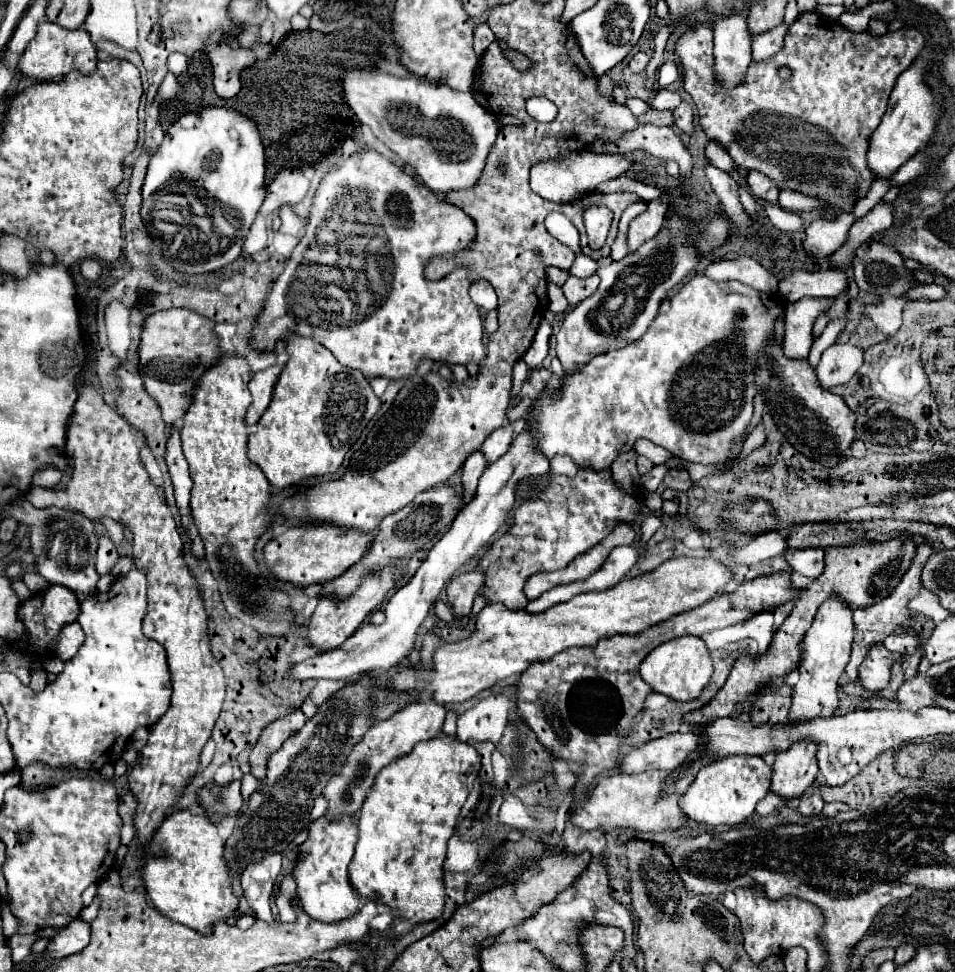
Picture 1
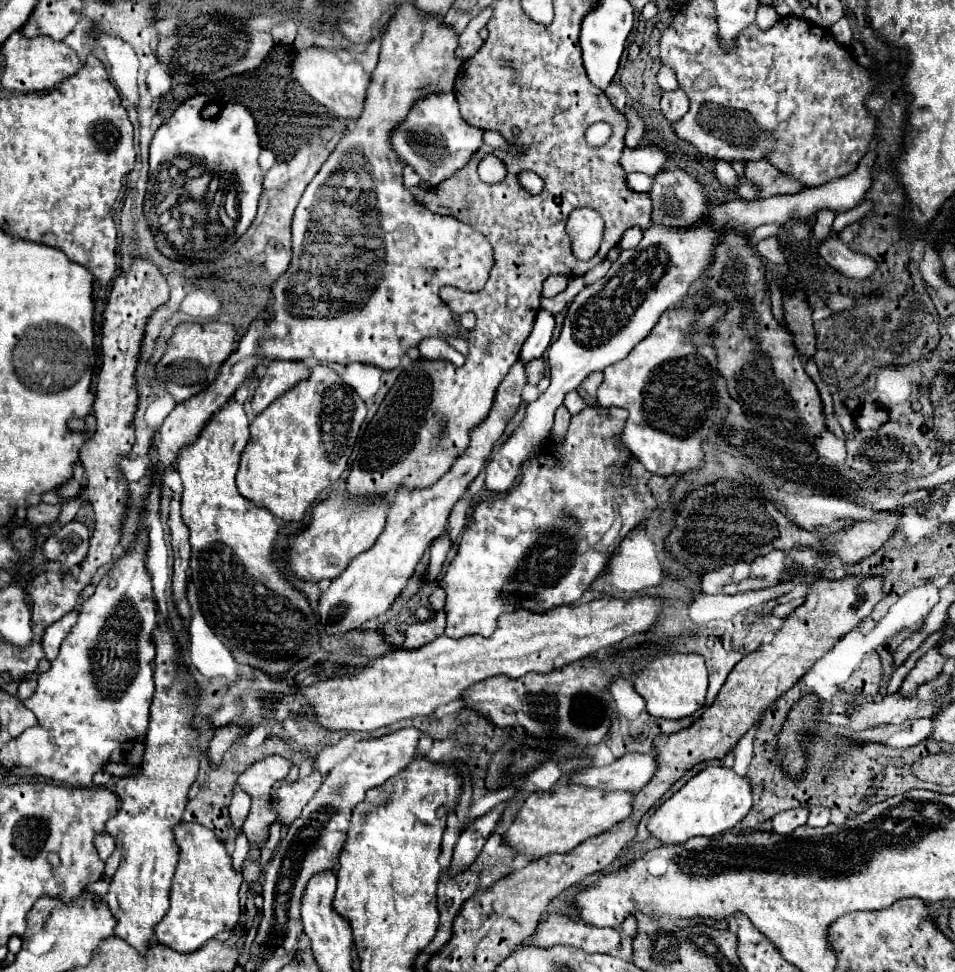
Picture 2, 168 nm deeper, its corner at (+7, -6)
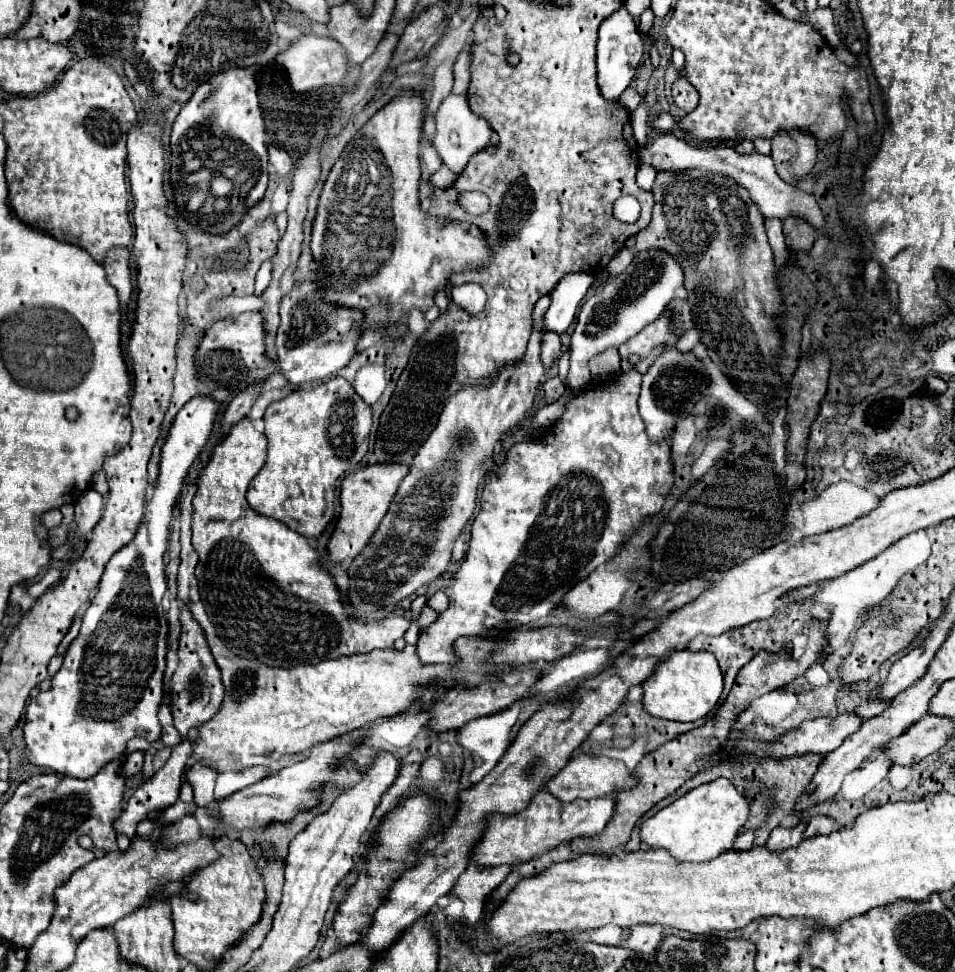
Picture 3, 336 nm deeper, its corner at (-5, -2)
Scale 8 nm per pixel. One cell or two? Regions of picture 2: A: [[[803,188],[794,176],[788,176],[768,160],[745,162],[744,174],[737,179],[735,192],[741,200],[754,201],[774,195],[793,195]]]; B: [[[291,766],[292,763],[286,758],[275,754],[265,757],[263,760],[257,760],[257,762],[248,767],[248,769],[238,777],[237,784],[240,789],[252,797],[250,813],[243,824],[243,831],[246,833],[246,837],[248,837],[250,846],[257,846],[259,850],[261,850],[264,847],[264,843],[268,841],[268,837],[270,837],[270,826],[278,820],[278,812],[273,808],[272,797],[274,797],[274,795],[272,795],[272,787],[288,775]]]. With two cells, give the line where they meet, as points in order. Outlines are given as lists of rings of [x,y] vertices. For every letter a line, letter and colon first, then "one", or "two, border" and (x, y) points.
A: two, border (742, 175), (756, 185), (759, 197)
B: one

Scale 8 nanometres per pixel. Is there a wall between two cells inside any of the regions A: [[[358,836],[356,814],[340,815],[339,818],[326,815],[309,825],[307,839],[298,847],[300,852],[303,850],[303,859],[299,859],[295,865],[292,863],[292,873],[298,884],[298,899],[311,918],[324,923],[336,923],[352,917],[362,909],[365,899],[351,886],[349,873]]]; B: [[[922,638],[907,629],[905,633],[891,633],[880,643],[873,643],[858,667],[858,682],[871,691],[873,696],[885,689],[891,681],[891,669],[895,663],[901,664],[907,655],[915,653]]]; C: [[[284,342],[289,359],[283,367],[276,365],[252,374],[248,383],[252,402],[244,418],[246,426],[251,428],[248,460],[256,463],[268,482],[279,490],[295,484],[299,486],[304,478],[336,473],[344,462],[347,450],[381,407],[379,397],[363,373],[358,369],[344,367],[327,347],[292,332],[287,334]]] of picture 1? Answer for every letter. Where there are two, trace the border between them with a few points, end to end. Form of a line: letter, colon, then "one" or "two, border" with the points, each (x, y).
A: one
B: two, border (883, 642), (887, 648), (904, 654)
C: two, border (282, 367), (273, 385), (268, 405), (250, 427)

